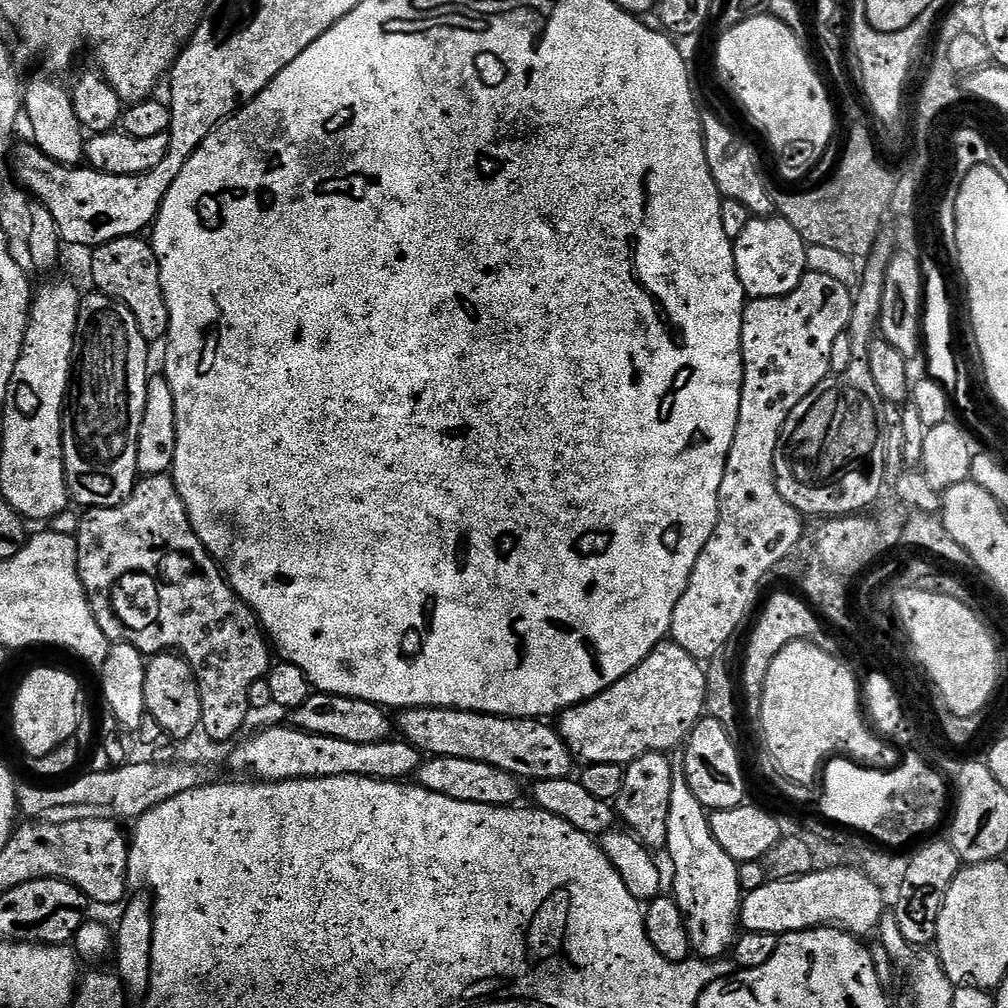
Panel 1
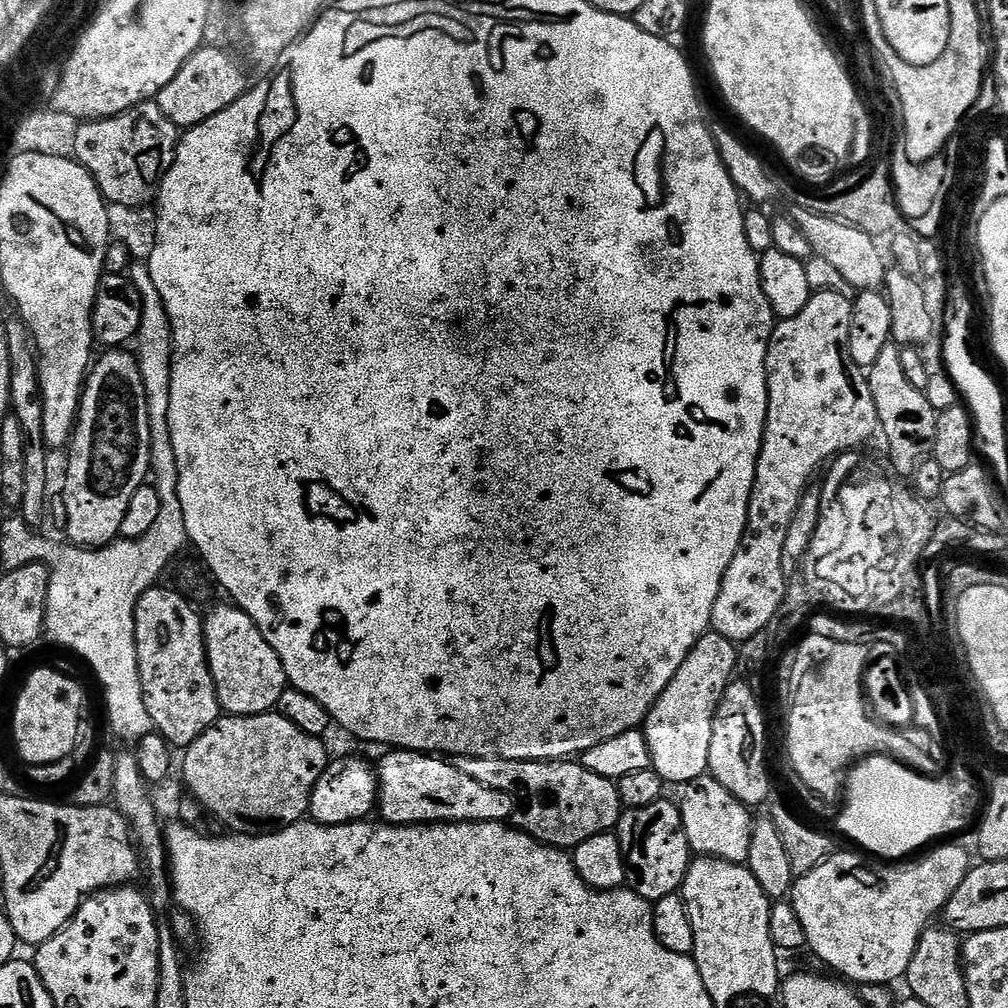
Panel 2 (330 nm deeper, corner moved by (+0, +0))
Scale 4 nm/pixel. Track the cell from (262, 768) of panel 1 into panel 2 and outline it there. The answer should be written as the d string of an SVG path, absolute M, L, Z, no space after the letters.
M275 710L257 716L221 715L216 724L188 745L183 753L187 791L195 796L205 813L212 815L213 812L222 823L232 827L229 829L240 834L296 824L308 816L310 794L328 765L330 753L324 749L324 743L321 737L298 730L294 722L282 718Z

